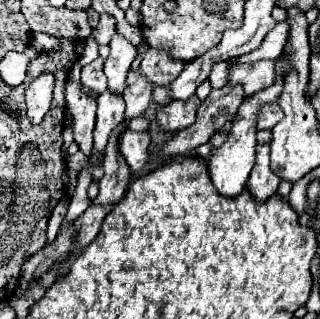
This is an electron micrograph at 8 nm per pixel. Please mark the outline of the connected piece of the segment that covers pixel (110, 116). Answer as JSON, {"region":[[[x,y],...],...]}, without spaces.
{"region":[[[104,90],[98,100],[98,112],[96,112],[96,128],[94,128],[94,152],[104,152],[108,142],[108,132],[124,120],[124,100],[120,94],[114,94],[110,90]]]}

